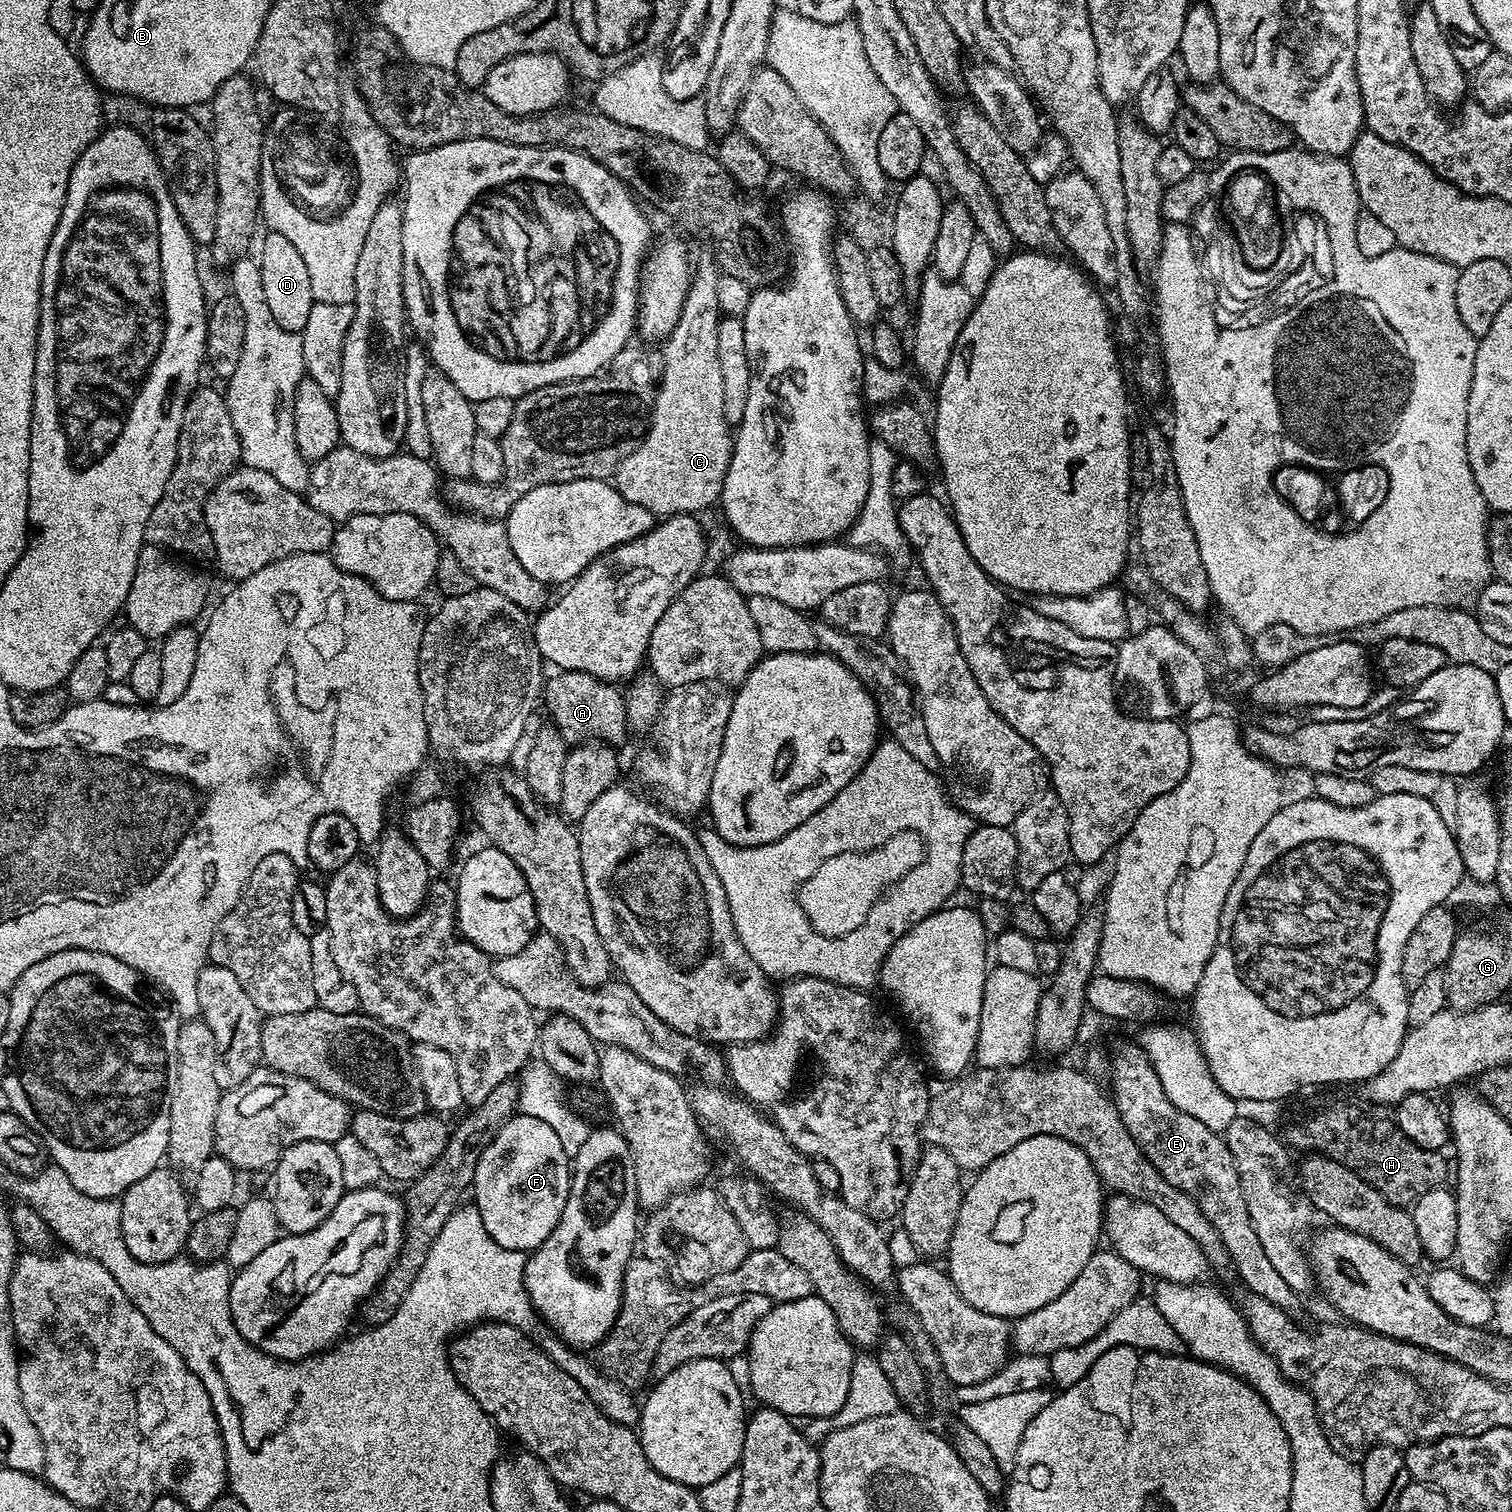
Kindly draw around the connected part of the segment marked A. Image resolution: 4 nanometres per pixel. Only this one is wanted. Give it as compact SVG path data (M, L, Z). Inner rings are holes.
M563 670L555 673L556 677L549 679L544 685L542 693L543 707L548 707L552 711L551 723L559 732L562 733L569 745L575 746L583 744L586 740L601 740L603 744L611 746L620 746L620 743L627 738L630 733L630 725L628 723L628 715L626 714L626 706L624 705L625 695L620 692L615 683L599 680L594 678L594 674L586 674L585 672L565 672Z

